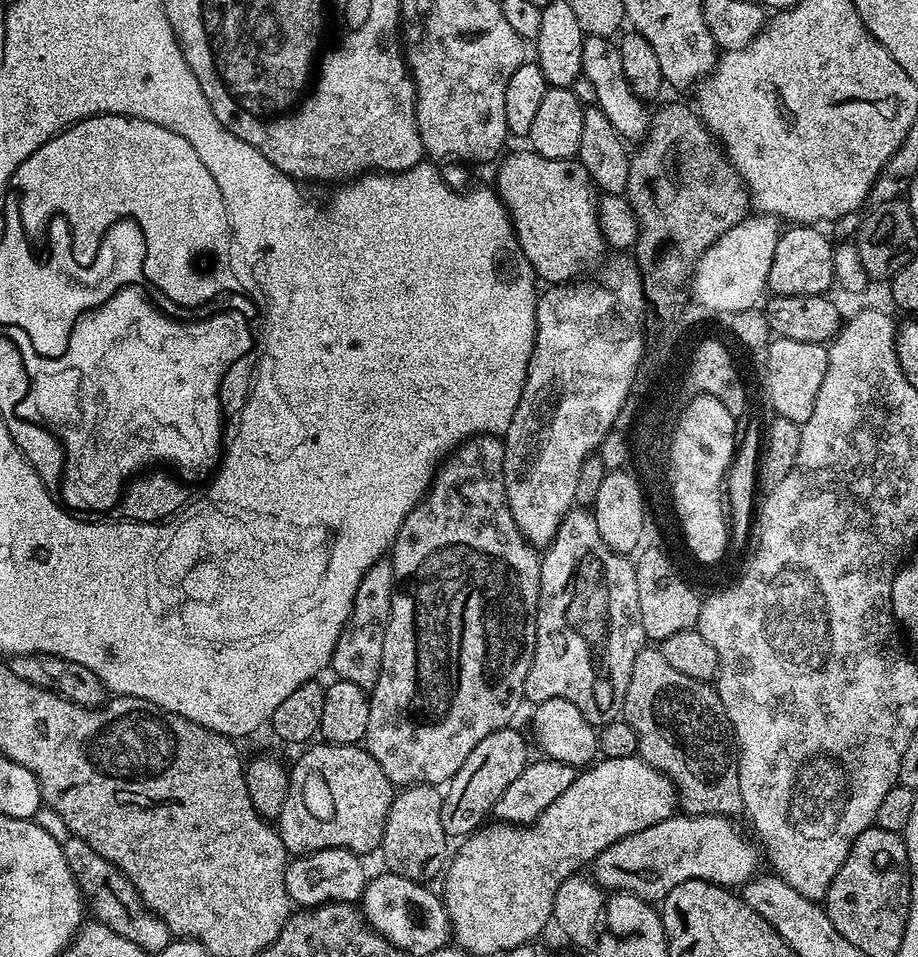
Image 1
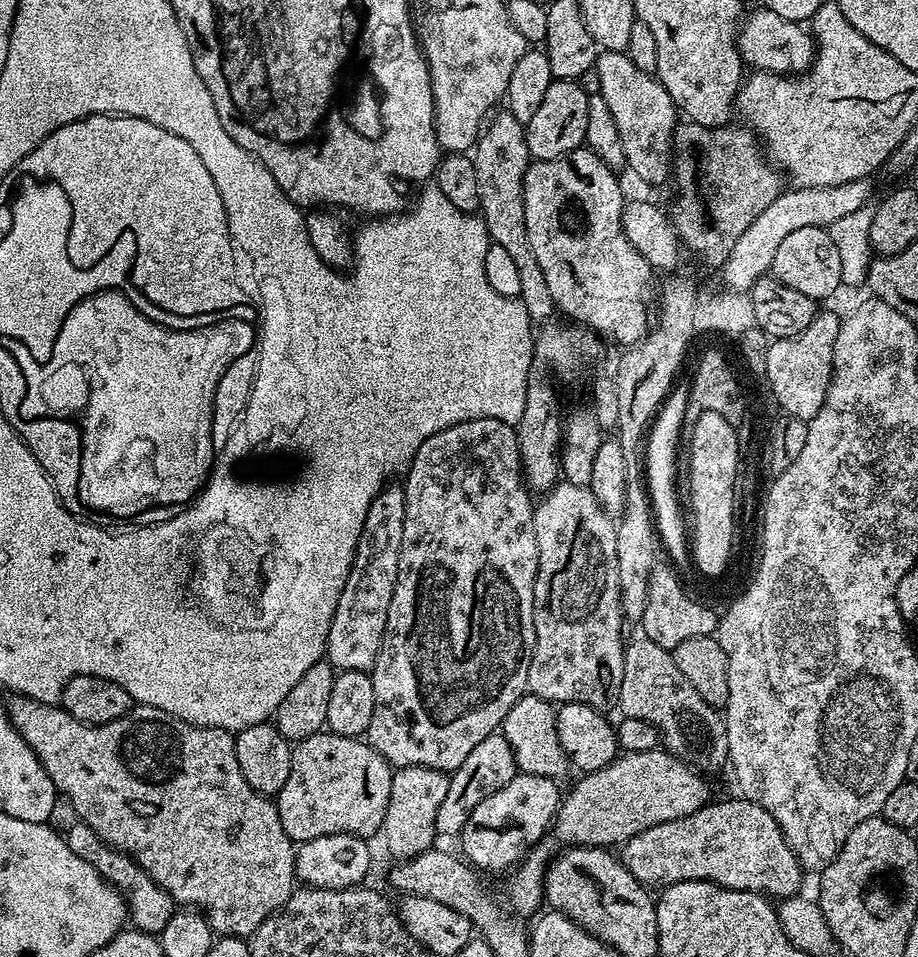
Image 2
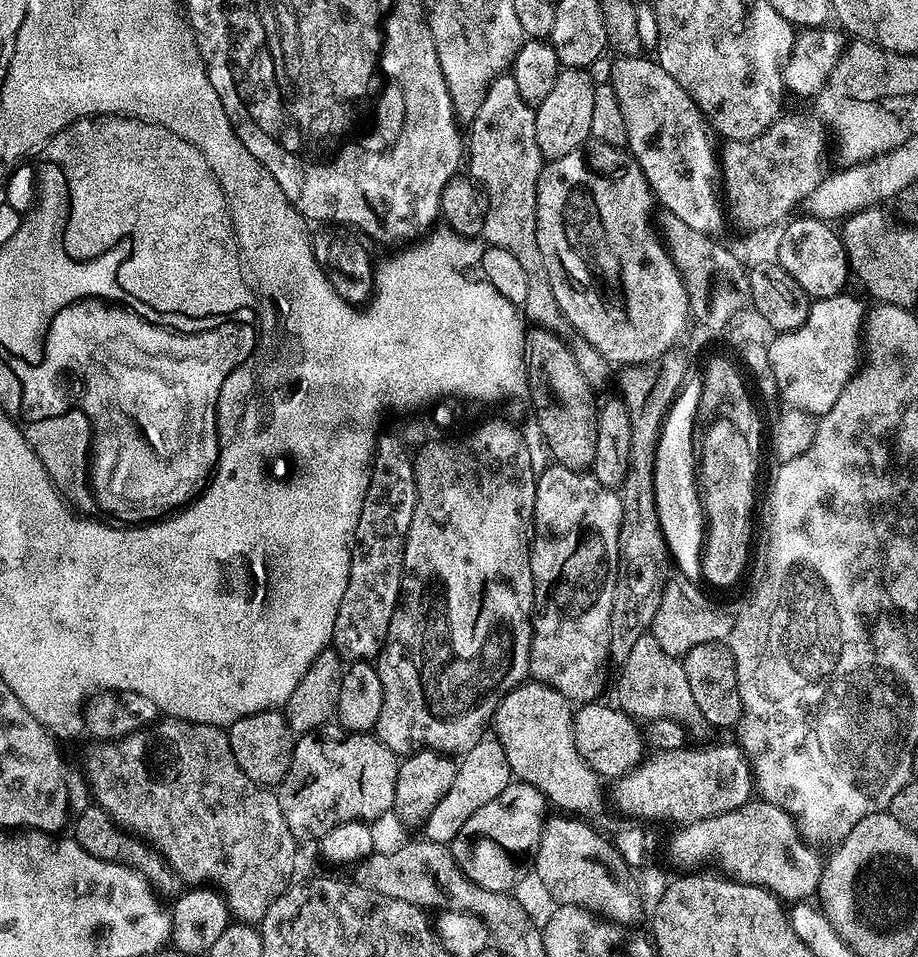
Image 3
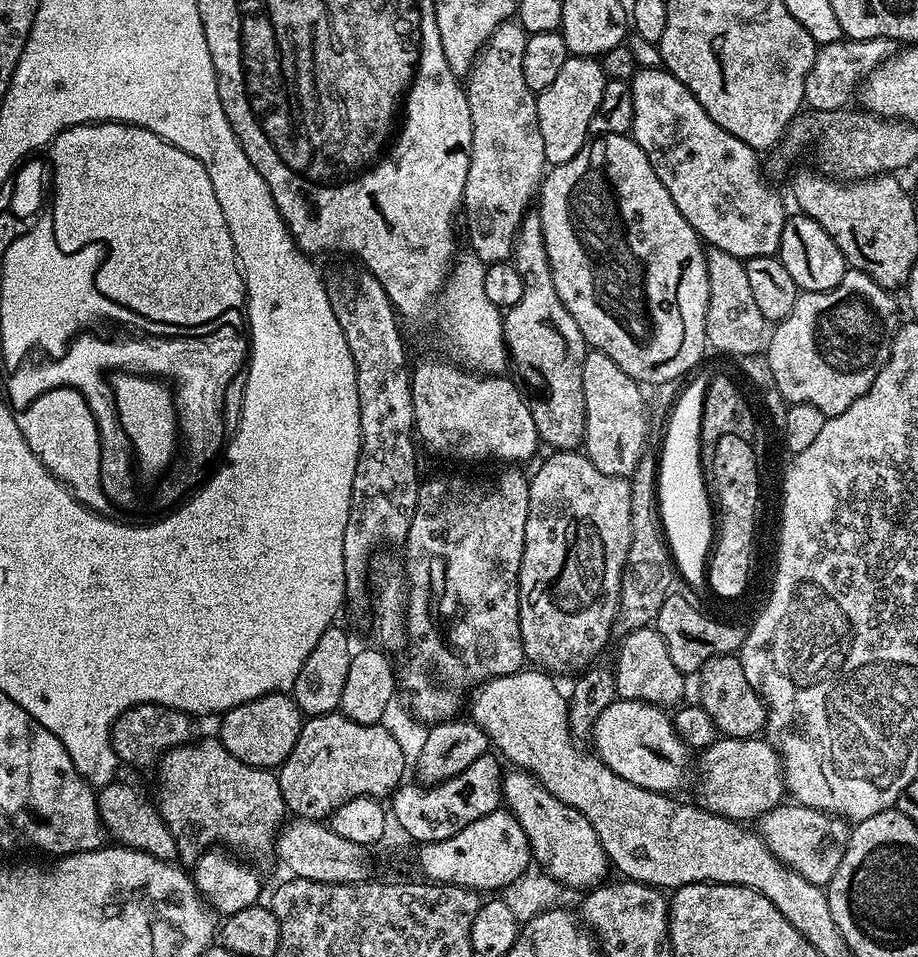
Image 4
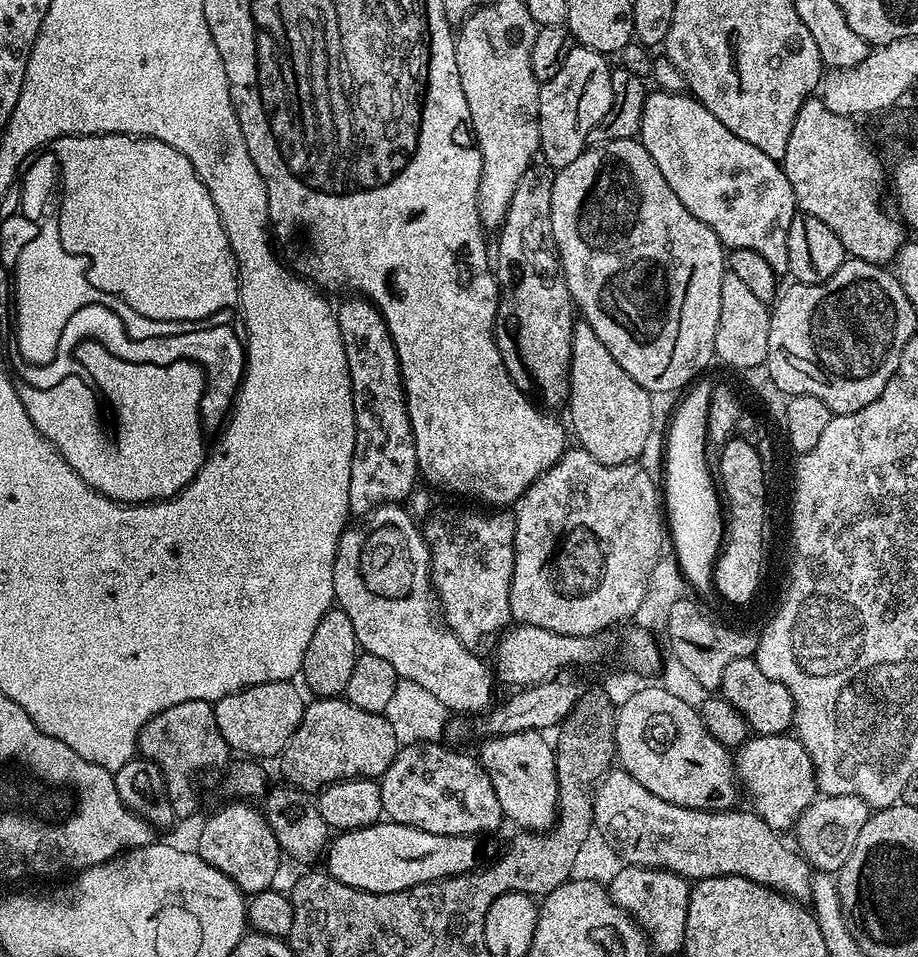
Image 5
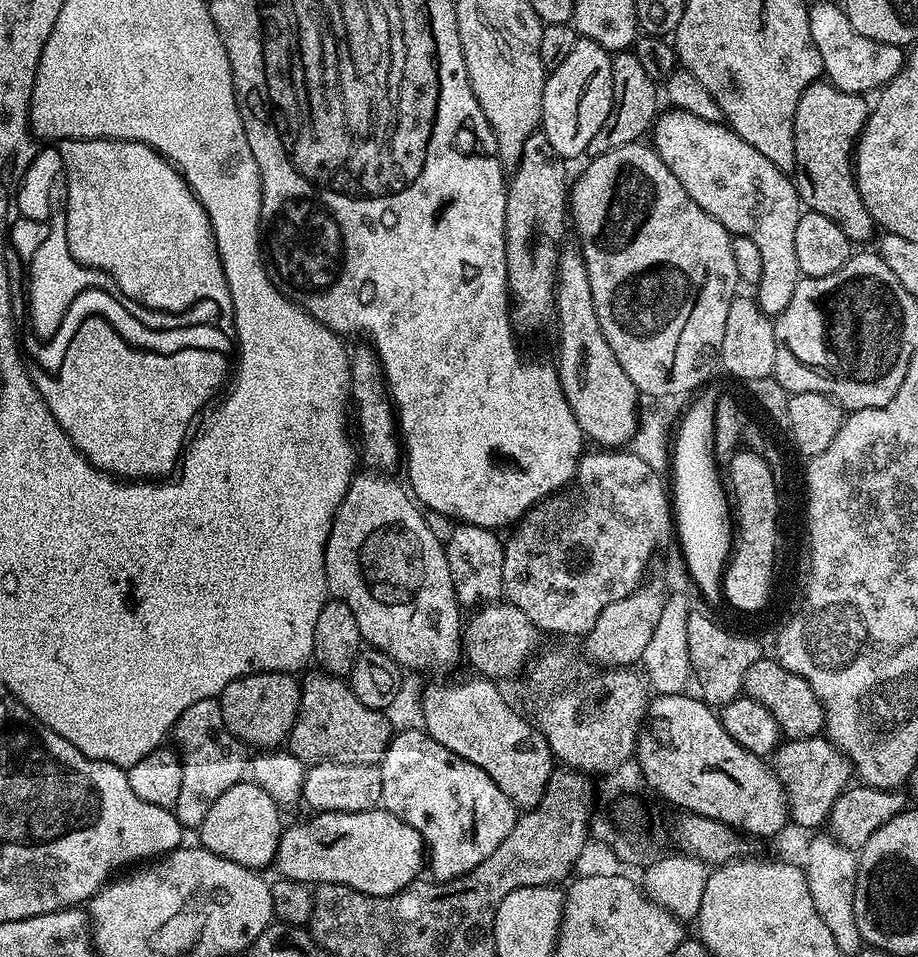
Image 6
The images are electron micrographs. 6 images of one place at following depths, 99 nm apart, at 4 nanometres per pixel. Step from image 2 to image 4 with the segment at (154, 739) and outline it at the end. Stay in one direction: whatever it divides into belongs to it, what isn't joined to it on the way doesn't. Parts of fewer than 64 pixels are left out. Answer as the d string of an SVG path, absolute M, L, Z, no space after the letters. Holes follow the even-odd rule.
M219 739L198 740L171 748L158 761L160 781L156 784L154 803L170 834L174 834L179 859L185 865L191 866L213 846L223 846L237 853L245 852L248 856L271 857L276 847L276 834L286 819L279 775L275 771L255 768L234 758L234 754L230 754L230 750L226 750Z

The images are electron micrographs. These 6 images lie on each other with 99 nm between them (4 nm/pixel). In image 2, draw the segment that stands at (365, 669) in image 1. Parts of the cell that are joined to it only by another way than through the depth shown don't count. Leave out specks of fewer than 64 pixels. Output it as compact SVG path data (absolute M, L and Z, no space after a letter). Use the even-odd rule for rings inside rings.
M392 482L381 488L379 494L374 498L374 502L370 504L370 510L366 516L366 522L362 528L362 534L358 538L358 546L356 547L356 556L352 559L352 569L346 578L346 582L342 586L342 594L338 598L338 606L334 618L330 622L330 634L328 635L328 647L326 649L326 660L332 667L340 672L366 672L371 673L372 668L376 664L376 659L380 653L380 647L384 641L384 634L388 631L388 607L394 598L394 586L396 585L396 575L398 574L398 554L402 550L402 522L404 521L404 489L399 483Z

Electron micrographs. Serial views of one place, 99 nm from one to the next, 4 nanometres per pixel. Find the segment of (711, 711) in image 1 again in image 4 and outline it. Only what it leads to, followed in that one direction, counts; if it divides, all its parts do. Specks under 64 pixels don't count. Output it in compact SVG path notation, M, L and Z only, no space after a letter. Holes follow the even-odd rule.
M652 626L639 628L623 636L619 643L620 649L616 652L614 663L617 697L622 700L645 700L647 704L661 706L679 705L686 676L678 670L678 666L674 666L662 634Z

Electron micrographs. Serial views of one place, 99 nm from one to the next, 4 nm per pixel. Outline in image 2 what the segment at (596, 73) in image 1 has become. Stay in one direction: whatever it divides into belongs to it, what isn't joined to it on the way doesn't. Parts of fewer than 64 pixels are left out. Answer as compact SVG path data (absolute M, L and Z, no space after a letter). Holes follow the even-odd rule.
M601 51L596 57L595 68L600 87L598 94L606 98L606 106L610 106L610 115L618 125L627 167L648 184L662 183L670 176L674 164L674 137L678 123L676 103L649 69L630 62L627 51Z

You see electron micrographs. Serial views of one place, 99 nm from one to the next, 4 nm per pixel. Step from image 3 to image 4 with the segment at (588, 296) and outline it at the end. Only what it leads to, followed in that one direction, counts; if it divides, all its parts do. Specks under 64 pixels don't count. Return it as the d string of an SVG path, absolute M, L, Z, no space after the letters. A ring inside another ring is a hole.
M631 135L596 136L589 139L583 150L570 158L570 162L549 167L540 185L538 211L546 242L546 254L550 258L550 270L554 274L554 290L558 290L562 306L566 306L566 310L570 310L570 314L578 322L578 330L582 330L589 349L614 358L614 362L618 362L618 366L622 366L622 370L626 370L630 378L644 386L668 384L671 380L686 375L693 367L692 372L700 364L698 362L703 358L704 350L709 347L706 338L706 314L710 302L710 278L707 274L706 245L694 226L690 226L690 222L682 218L682 210L674 206L674 198L670 198L666 186L662 186L662 178L658 178L658 174L654 174L654 166L650 166L650 158L646 158L642 146L638 146Z

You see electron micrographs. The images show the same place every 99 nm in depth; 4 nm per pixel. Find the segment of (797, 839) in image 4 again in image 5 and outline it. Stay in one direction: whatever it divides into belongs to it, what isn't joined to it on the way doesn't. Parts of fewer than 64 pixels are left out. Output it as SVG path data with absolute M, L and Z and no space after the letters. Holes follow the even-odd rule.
M821 795L801 814L795 825L794 832L800 835L800 855L816 872L839 872L846 858L850 858L854 842L858 842L858 834L862 831L862 826L866 826L869 815L869 806L861 796Z

